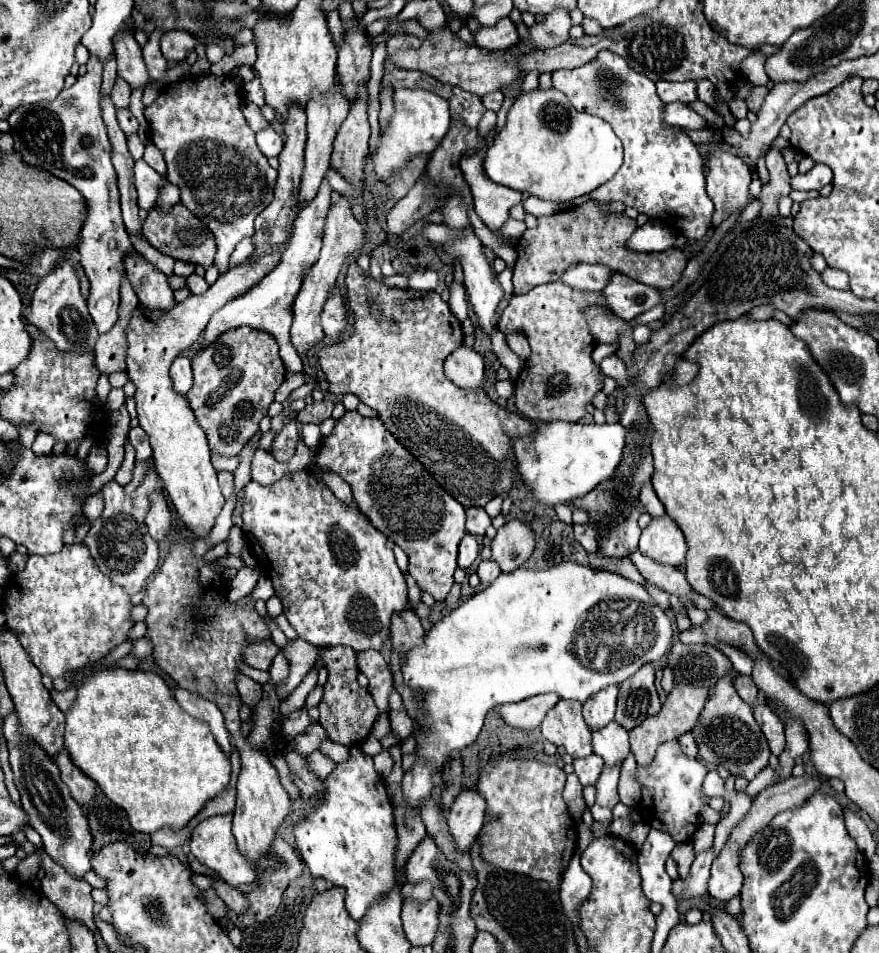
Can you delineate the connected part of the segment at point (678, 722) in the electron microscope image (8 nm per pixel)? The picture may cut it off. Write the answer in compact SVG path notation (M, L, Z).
M674 682L672 692L668 694L660 712L654 714L652 718L646 718L646 722L642 722L640 726L636 726L630 732L630 746L632 746L632 752L636 756L636 762L650 764L654 760L656 748L662 742L674 740L674 738L682 736L684 732L690 732L692 726L696 726L704 706L706 706L706 700L712 696L712 690L714 690L714 686L696 686L696 684L688 684L688 682Z

